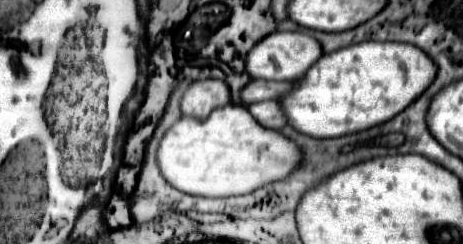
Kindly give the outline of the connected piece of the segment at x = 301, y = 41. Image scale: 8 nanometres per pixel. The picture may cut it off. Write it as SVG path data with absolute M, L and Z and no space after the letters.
M275 31L263 37L245 57L245 71L251 79L273 79L273 81L293 81L299 79L317 57L321 57L321 45L303 33L293 31Z

